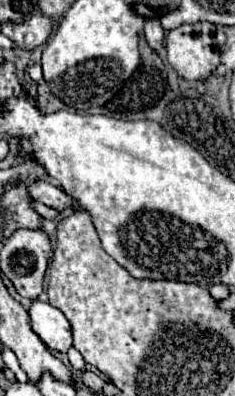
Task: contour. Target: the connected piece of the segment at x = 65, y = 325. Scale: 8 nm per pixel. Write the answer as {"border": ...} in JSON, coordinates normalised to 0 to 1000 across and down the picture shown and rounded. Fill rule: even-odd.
{"border":[[[140,760],[132,780],[132,826],[140,836],[174,851],[174,861],[217,881],[217,886],[260,886],[277,891],[311,871],[311,841],[302,841],[302,816],[251,785],[243,775],[183,765],[183,760]]]}

